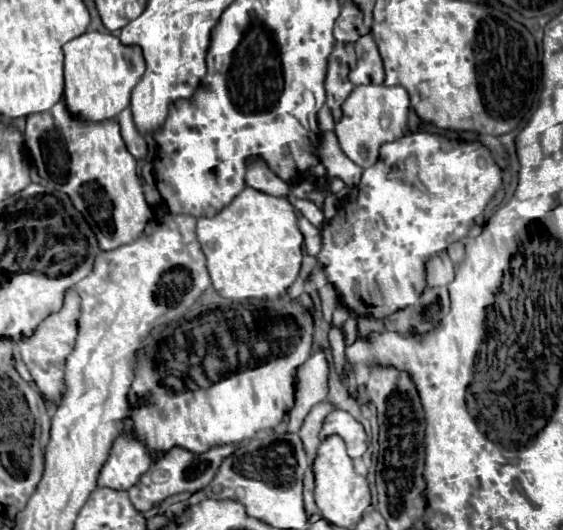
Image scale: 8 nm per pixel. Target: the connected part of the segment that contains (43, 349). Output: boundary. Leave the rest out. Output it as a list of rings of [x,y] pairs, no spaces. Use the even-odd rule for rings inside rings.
[[[68,289],[66,299],[64,299],[64,307],[58,313],[48,315],[36,327],[32,339],[22,339],[18,343],[20,353],[22,353],[22,361],[26,363],[36,387],[52,403],[58,403],[64,393],[64,365],[66,365],[66,357],[72,353],[72,347],[76,341],[76,331],[78,331],[76,315],[78,313],[80,313],[80,297],[74,289]]]

